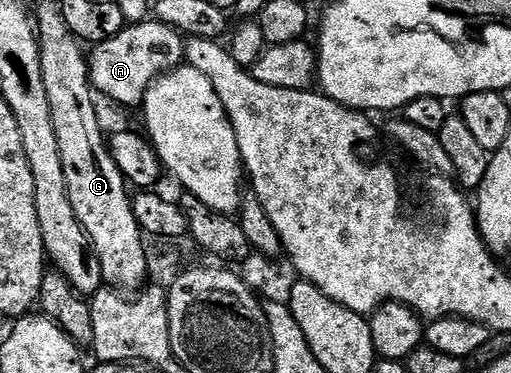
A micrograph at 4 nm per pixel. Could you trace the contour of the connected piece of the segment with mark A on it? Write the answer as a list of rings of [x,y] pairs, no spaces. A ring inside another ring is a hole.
[[[156,20],[126,25],[119,36],[103,40],[92,47],[88,55],[89,80],[98,95],[106,94],[121,106],[140,107],[149,85],[163,74],[177,69],[185,62],[185,43],[182,35]]]

